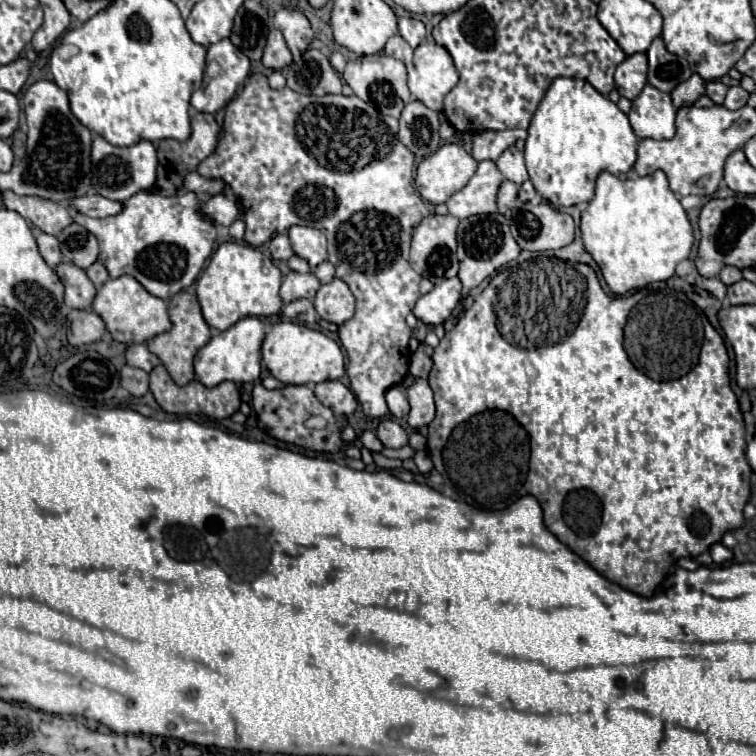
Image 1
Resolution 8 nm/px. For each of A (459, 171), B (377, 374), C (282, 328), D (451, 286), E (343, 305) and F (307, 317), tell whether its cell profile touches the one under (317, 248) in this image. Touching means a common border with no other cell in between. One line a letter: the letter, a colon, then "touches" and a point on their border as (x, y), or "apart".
A: apart
B: touches (316, 228)
C: apart
D: apart
E: apart
F: apart

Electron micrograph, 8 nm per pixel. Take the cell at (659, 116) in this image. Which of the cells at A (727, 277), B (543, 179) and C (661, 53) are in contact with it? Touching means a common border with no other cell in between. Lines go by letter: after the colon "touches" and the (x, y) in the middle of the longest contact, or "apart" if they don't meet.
A: apart
B: touches (632, 127)
C: touches (657, 88)

